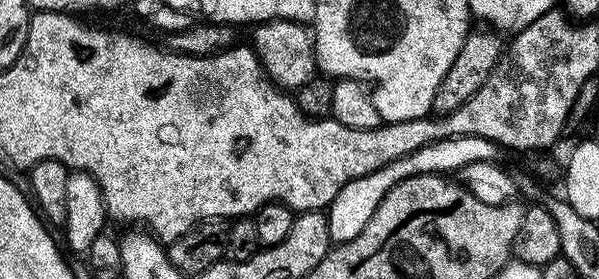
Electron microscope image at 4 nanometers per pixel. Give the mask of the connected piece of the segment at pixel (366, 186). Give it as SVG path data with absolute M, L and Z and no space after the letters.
M475 135L454 136L445 140L437 140L409 155L404 155L403 158L389 162L387 166L380 167L377 172L347 182L347 186L343 186L343 190L339 190L339 194L335 194L335 198L329 203L327 209L330 241L333 244L342 244L355 238L355 234L359 234L359 230L363 230L363 226L367 226L371 214L375 214L379 202L383 202L383 198L388 194L390 188L399 182L415 176L451 174L471 163L494 161L497 158L497 152L499 153L498 145L492 140Z

